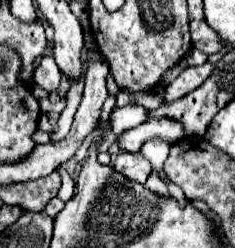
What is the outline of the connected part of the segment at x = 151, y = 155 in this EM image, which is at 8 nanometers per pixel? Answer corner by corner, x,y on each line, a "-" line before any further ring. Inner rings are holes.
161,139
147,141
147,143
141,147
141,153
151,161
151,165
158,171
164,183
170,180
163,170
165,159
167,159
167,155
169,155
169,147
171,147
171,143
165,143
165,141
161,141

